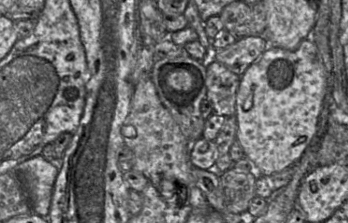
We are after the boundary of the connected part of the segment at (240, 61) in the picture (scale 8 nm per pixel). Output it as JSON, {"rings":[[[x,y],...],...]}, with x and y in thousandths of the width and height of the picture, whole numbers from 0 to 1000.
{"rings":[[[747,161],[678,175],[675,193],[641,220],[621,220],[618,265],[687,345],[773,211],[770,184]]]}

